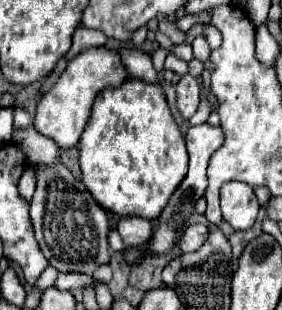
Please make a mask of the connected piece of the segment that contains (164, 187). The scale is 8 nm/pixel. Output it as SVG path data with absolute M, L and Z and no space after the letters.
M128 78L116 88L104 88L96 96L92 116L82 132L78 150L84 186L94 198L98 198L98 204L116 212L118 216L142 216L146 220L154 220L154 216L162 212L172 192L184 180L188 170L186 142L168 108L162 86L146 84L138 78Z

